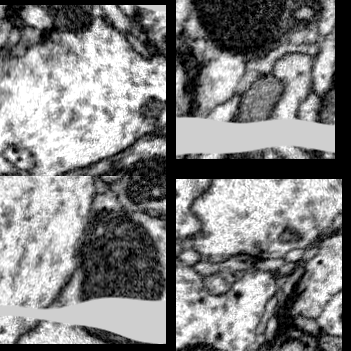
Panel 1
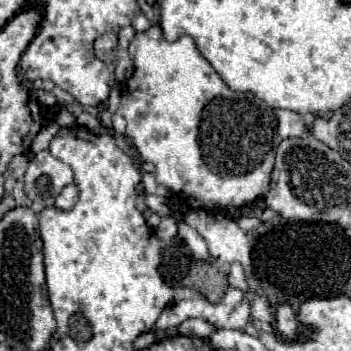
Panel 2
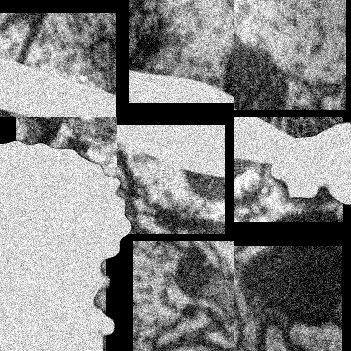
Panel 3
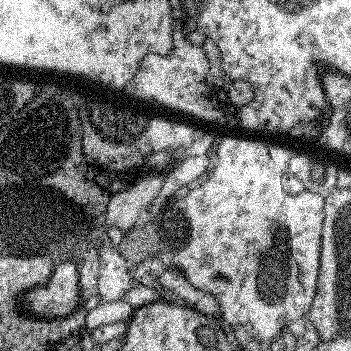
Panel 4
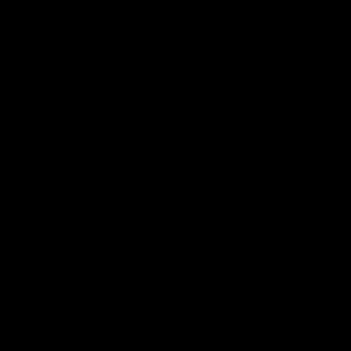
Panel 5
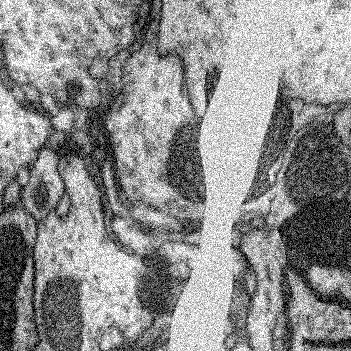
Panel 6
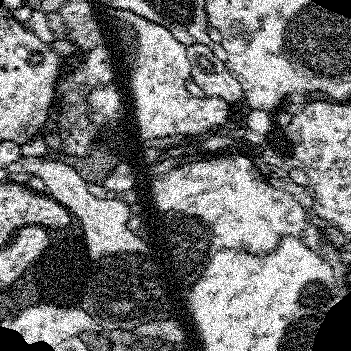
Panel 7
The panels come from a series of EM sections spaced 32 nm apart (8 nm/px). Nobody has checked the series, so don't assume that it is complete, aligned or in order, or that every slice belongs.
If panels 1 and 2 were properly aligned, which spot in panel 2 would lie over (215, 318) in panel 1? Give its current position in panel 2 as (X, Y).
(71, 36)

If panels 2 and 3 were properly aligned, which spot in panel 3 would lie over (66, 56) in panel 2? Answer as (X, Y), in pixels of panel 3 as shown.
(65, 58)

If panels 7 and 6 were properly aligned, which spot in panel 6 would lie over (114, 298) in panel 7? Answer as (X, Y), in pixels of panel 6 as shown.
(324, 174)

